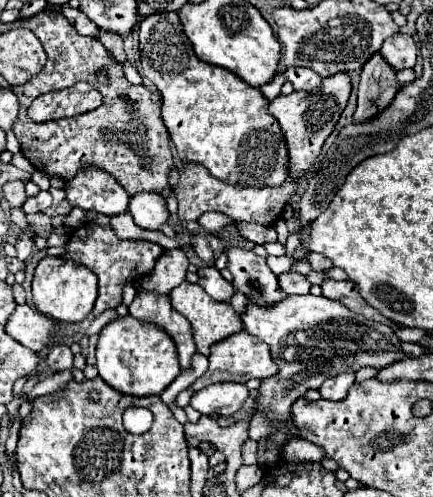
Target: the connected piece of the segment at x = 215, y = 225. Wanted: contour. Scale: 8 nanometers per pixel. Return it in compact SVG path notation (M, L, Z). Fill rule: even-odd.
M206 212L198 218L198 224L202 226L202 230L210 232L210 234L218 234L226 224L230 224L232 220L220 212Z

